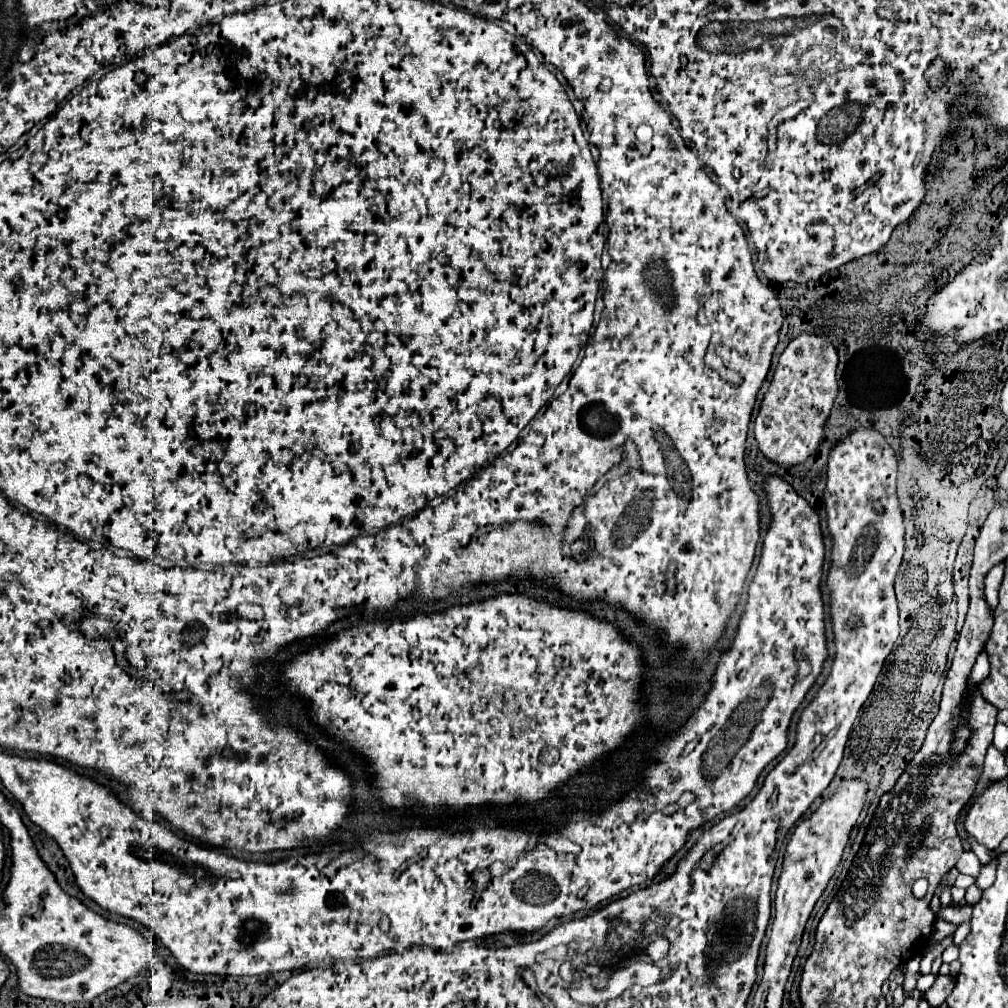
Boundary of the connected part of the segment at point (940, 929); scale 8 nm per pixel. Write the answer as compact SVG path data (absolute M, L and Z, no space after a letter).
M934 922L931 938L935 941L942 941L944 937L953 935L957 925L948 922Z

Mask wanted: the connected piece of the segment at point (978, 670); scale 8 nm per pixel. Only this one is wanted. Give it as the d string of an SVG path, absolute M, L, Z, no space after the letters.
M980 653L980 657L976 659L976 665L974 665L972 673L970 673L970 681L980 683L986 677L988 677L988 657L986 657L986 653Z

